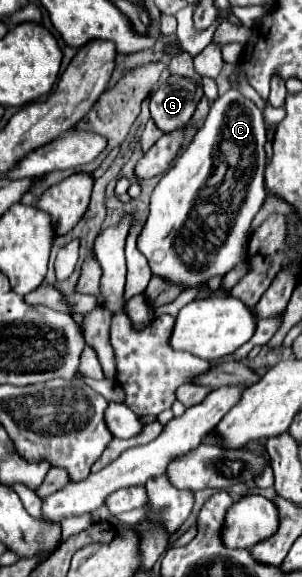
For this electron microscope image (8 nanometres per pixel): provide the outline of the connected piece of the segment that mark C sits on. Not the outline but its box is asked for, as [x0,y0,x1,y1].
[137,91,265,291]

